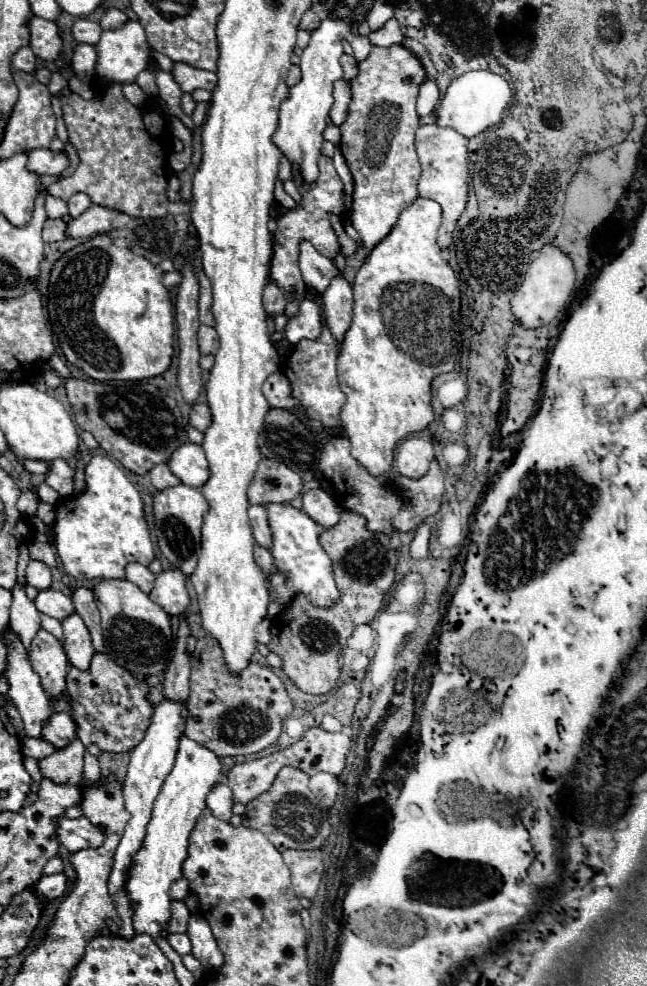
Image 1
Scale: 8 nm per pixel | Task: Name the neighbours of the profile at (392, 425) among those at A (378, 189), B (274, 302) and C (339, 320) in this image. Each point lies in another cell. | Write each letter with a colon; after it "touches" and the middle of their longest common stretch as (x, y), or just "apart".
A: touches (394, 225)
B: apart
C: touches (351, 315)

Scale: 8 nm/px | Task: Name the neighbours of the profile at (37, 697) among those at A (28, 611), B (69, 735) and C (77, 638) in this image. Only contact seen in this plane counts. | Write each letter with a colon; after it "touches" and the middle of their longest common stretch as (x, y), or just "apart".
A: touches (18, 639)
B: touches (46, 724)
C: apart

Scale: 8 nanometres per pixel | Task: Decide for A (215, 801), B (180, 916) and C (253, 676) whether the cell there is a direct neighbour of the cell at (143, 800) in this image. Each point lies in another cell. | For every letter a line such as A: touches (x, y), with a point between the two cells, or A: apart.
A: apart
B: apart
C: touches (185, 719)

